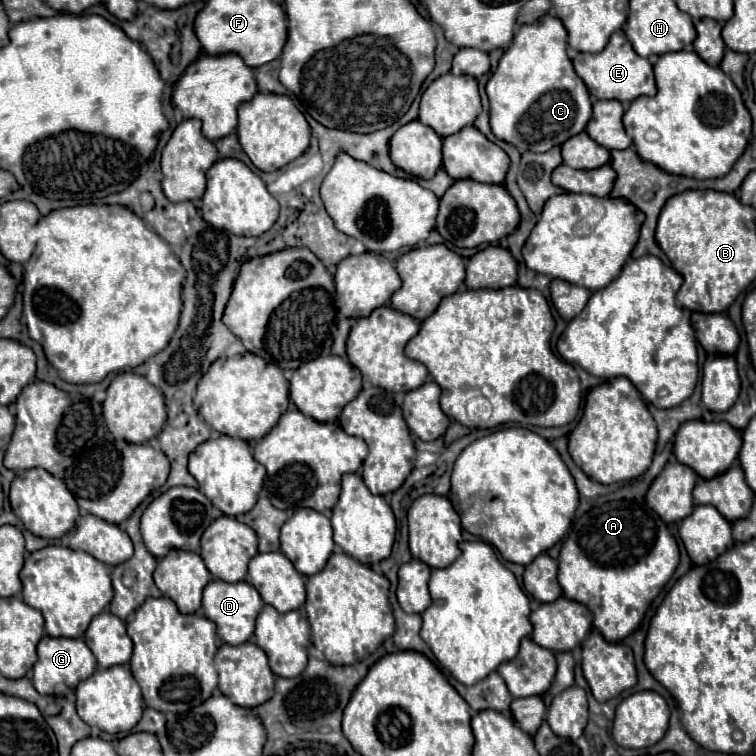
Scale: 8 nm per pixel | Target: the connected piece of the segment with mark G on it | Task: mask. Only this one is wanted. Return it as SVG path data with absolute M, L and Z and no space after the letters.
M43 636L37 644L37 662L33 666L33 686L39 694L57 696L57 694L73 694L77 684L89 678L97 668L97 660L93 652L81 638L51 638Z

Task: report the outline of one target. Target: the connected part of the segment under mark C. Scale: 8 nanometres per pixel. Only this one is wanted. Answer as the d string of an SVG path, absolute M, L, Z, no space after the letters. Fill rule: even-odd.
M545 14L533 24L523 24L509 46L509 50L499 60L497 70L493 72L491 80L487 82L487 96L489 96L489 126L495 138L515 144L519 152L547 152L553 146L565 144L571 136L585 130L587 122L591 120L591 100L589 90L583 80L575 74L573 64L567 56L567 30L563 28L561 20ZM563 78L571 78L575 86L569 90L563 86Z

